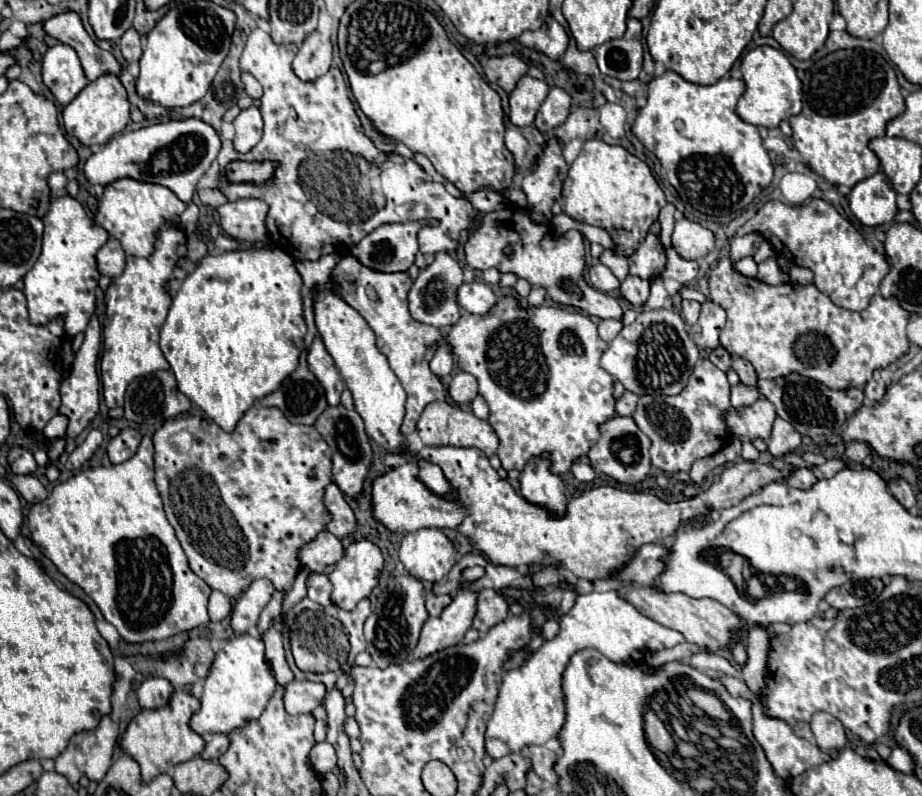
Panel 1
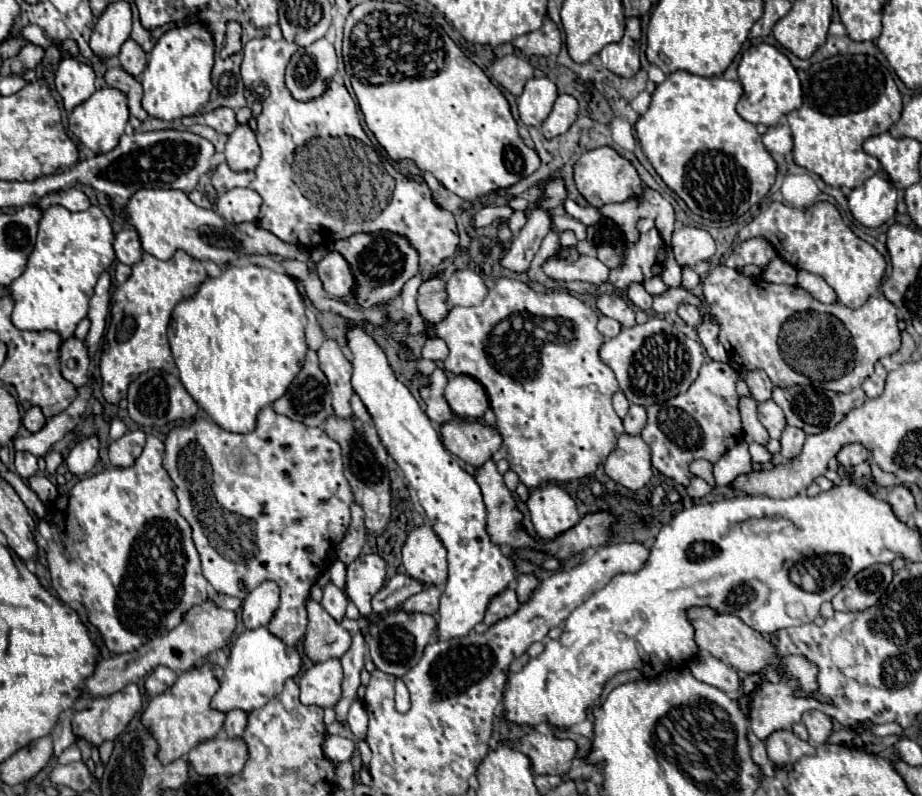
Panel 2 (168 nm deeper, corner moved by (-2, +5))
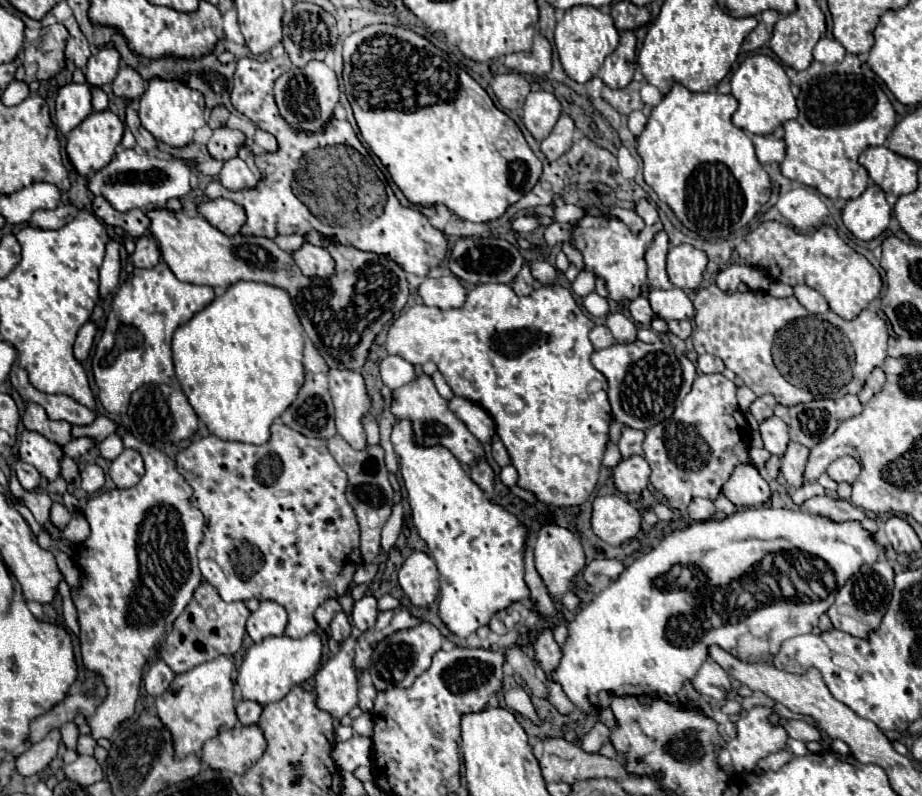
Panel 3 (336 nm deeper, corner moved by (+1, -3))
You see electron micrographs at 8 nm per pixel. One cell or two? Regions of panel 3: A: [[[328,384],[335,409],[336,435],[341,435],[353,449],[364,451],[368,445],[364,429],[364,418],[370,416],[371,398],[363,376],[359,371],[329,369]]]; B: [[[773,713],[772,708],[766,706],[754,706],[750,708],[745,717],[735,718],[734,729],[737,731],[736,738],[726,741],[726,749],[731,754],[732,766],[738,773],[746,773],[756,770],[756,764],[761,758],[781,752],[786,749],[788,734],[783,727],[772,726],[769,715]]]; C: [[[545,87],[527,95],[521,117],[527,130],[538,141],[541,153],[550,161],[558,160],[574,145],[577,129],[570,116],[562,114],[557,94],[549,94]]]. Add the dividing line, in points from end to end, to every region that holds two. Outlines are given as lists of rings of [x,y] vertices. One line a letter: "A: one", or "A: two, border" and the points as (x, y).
A: one
B: one
C: two, border (562, 114), (551, 129), (539, 144)

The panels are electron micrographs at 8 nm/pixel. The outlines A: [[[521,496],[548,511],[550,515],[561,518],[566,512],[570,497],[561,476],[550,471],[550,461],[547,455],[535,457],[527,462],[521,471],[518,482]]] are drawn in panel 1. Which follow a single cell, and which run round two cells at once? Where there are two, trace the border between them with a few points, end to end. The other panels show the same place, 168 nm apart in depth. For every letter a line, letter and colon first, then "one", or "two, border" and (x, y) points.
A: one

